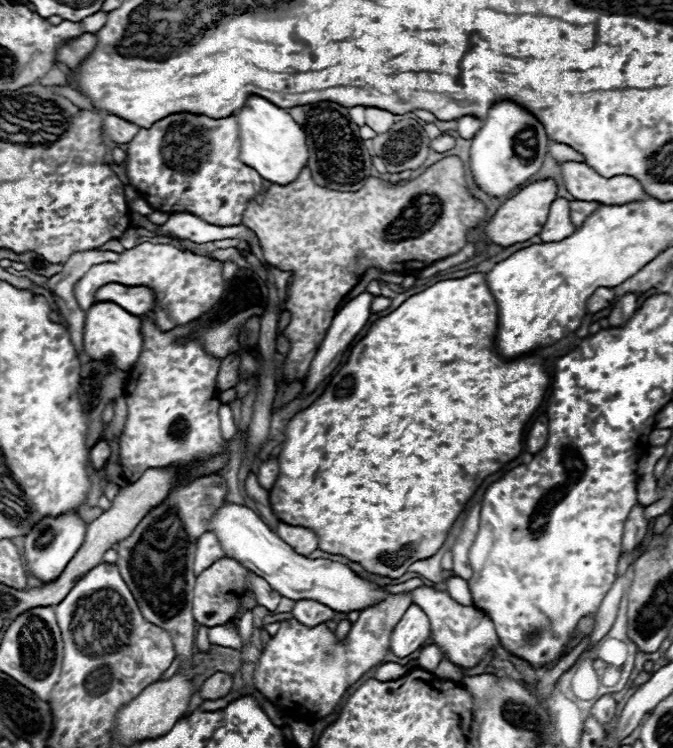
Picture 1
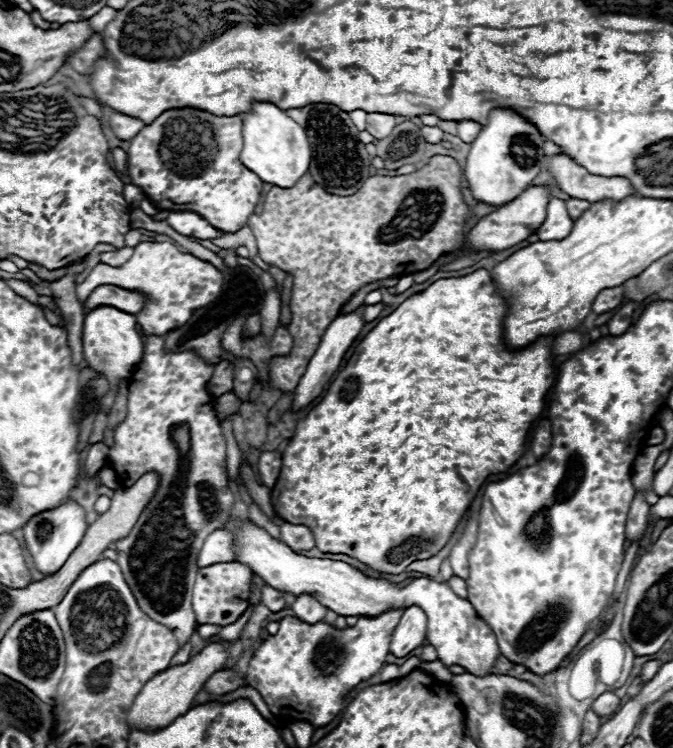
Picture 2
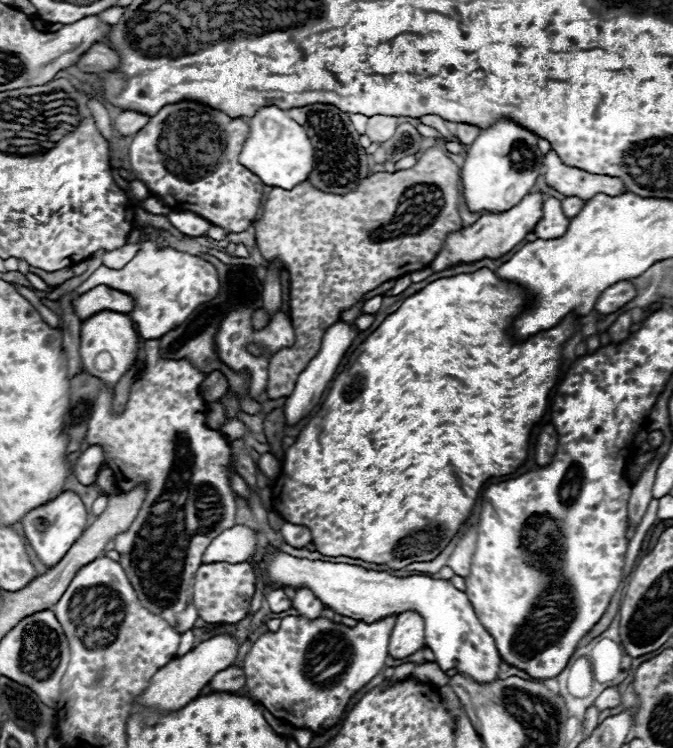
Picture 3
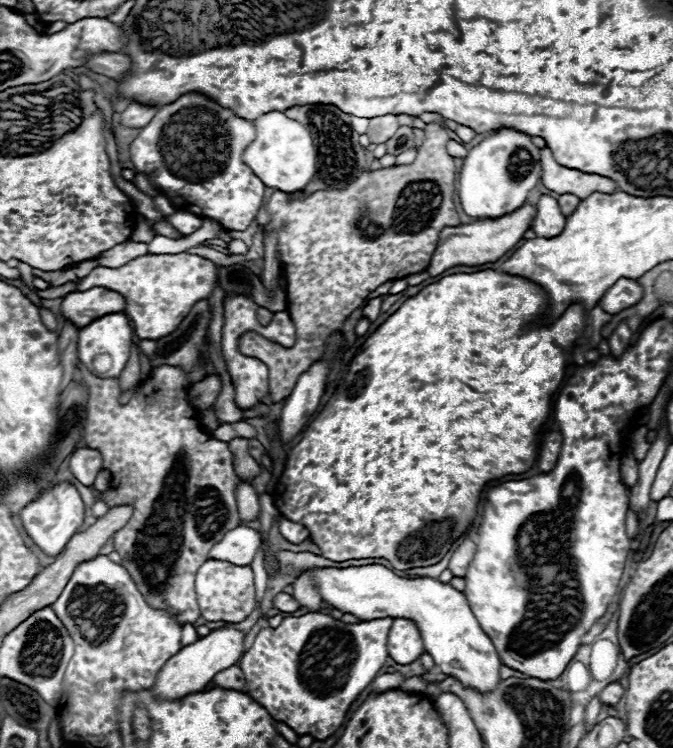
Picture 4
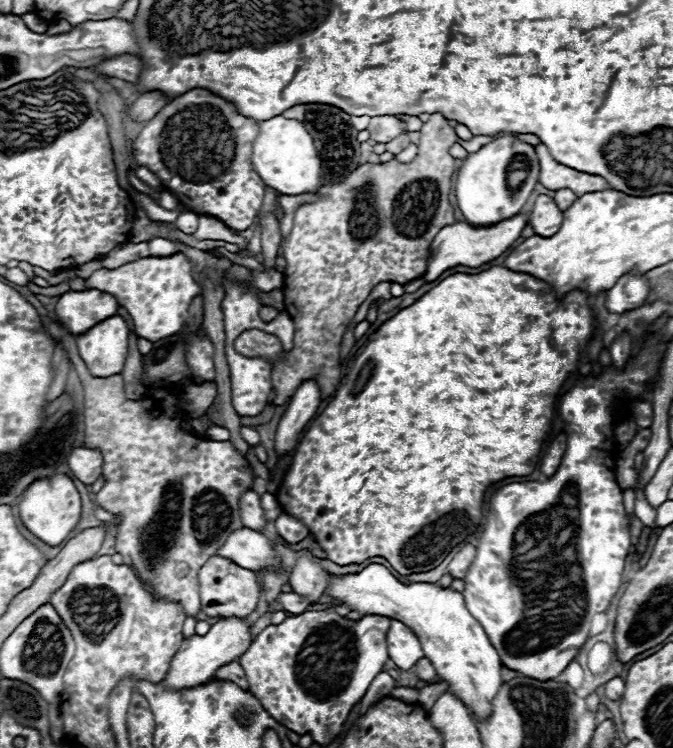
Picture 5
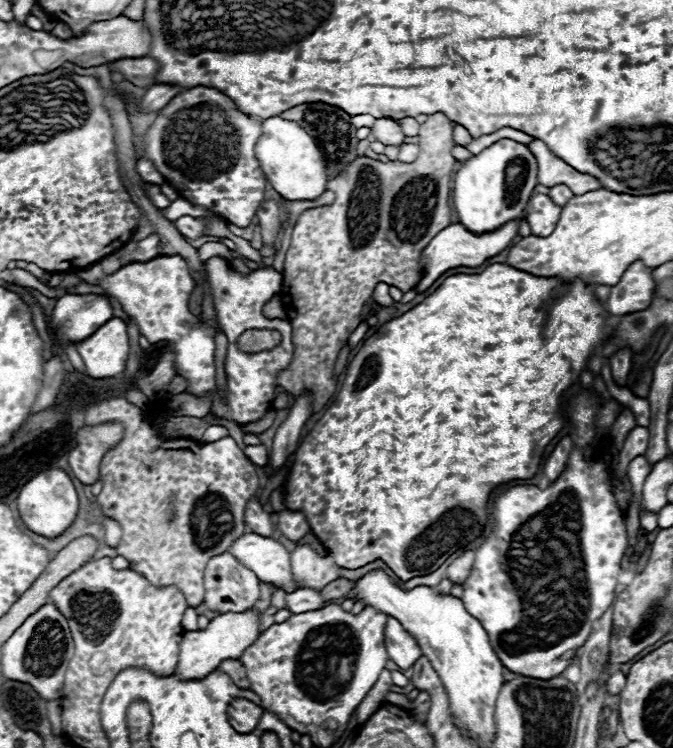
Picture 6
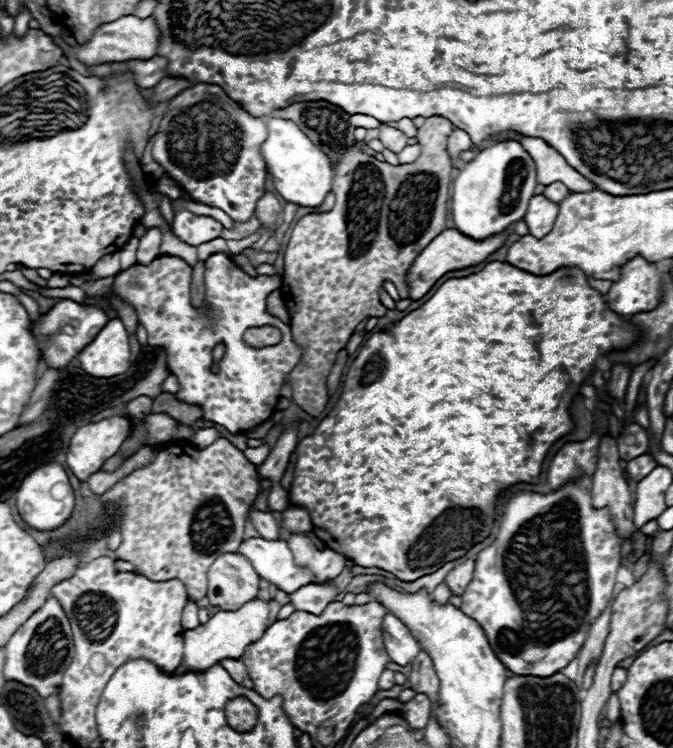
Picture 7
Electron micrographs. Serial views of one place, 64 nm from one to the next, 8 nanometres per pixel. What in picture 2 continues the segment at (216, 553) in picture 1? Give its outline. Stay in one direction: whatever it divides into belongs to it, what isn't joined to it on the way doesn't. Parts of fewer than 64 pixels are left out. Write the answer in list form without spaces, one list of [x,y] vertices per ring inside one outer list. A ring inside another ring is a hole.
[[[218,530],[216,534],[210,534],[200,550],[198,556],[198,568],[216,564],[216,562],[234,562],[234,534],[228,530]]]

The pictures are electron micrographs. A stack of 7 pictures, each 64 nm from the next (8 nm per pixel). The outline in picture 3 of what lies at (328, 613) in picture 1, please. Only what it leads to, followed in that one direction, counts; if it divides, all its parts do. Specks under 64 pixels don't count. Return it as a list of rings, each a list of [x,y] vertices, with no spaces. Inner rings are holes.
[[[302,586],[302,588],[296,590],[292,606],[300,612],[300,616],[308,616],[308,618],[318,618],[320,612],[322,612],[322,608],[324,608],[324,604],[306,586]]]

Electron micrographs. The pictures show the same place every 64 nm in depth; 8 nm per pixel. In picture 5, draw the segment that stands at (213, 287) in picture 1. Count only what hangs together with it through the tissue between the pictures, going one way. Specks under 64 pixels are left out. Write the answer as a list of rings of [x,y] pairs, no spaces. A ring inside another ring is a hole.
[[[172,254],[162,258],[140,258],[114,270],[98,270],[86,280],[88,288],[98,288],[112,294],[120,306],[126,308],[134,322],[134,332],[140,338],[156,342],[180,332],[180,326],[188,320],[188,306],[194,296],[200,294],[200,286],[192,278],[192,264],[184,254]]]

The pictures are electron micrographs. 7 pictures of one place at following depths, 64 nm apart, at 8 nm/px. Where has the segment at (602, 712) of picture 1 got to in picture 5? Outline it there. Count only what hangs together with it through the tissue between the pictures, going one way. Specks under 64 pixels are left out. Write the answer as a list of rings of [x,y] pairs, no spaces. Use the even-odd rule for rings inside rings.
[[[620,676],[612,678],[612,680],[606,682],[604,686],[606,686],[606,696],[608,696],[610,700],[618,700],[618,698],[624,694],[624,680],[622,680]]]

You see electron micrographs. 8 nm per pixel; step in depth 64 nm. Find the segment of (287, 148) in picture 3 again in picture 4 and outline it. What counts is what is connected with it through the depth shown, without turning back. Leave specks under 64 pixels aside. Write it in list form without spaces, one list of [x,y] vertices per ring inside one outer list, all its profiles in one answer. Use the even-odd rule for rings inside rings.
[[[270,112],[254,120],[256,138],[250,142],[248,150],[244,152],[244,162],[254,170],[254,174],[270,188],[282,192],[298,192],[304,190],[306,184],[316,174],[316,148],[312,144],[312,136],[308,130],[284,116],[284,112]]]

